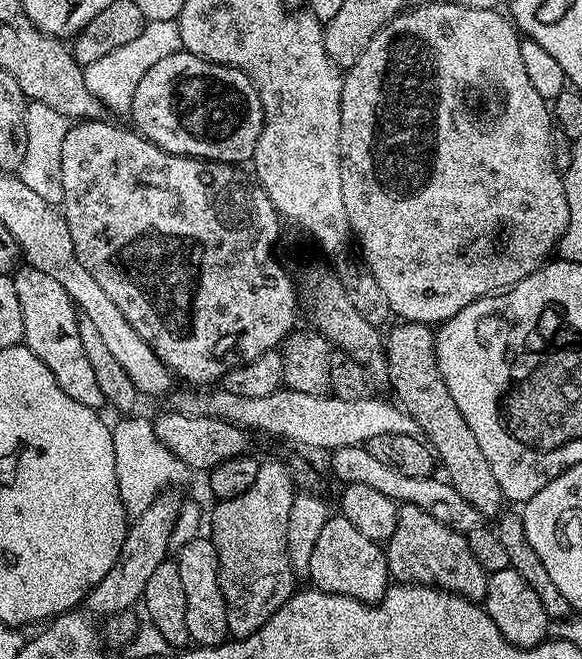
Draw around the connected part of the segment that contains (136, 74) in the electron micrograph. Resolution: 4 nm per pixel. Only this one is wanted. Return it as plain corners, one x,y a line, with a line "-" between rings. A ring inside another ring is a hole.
176,20
147,21
134,42
126,42
126,46
118,46
118,50
110,50
108,56
87,65
85,80
88,88
97,101
105,100
112,108
127,109
134,98
134,90
138,90
138,82
142,82
142,74
146,74
154,62
162,62
162,58
181,51
181,48
180,26

